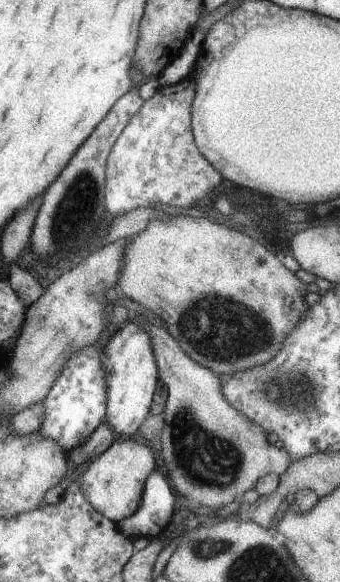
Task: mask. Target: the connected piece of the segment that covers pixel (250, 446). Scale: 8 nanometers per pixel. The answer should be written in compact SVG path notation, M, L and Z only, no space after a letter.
M130 313L130 318L140 322L151 335L153 352L159 369L159 379L167 388L165 424L161 430L162 455L176 491L190 502L218 510L239 500L245 491L255 487L255 480L269 473L280 475L292 462L282 449L267 442L265 429L241 415L225 399L222 384L216 372L194 361L165 328L156 327L146 317Z

